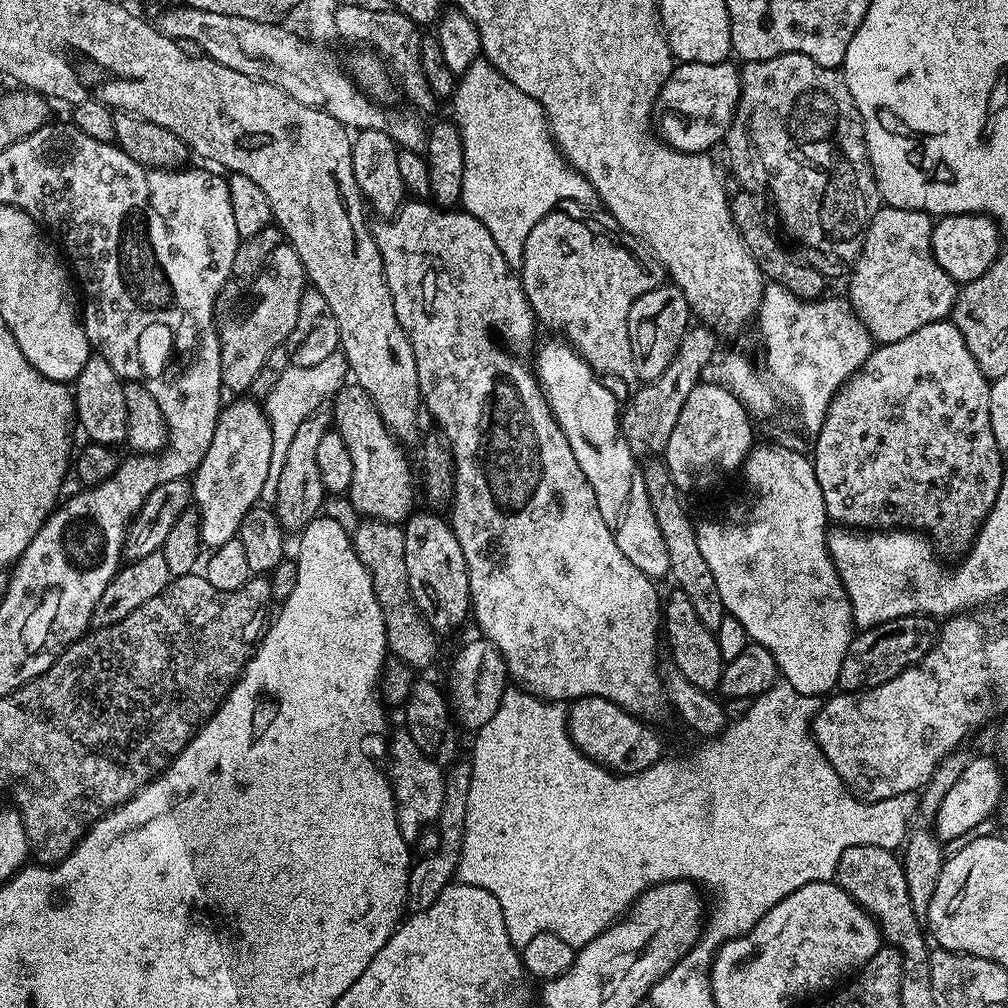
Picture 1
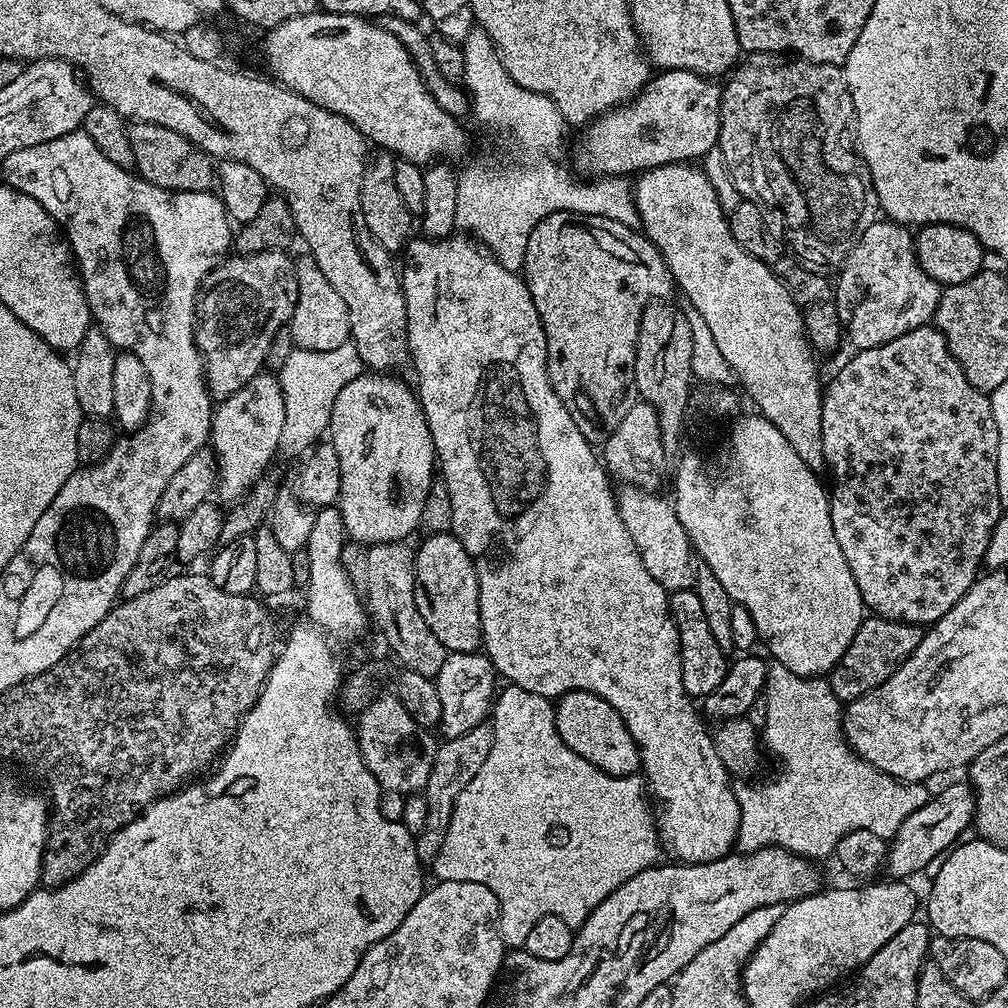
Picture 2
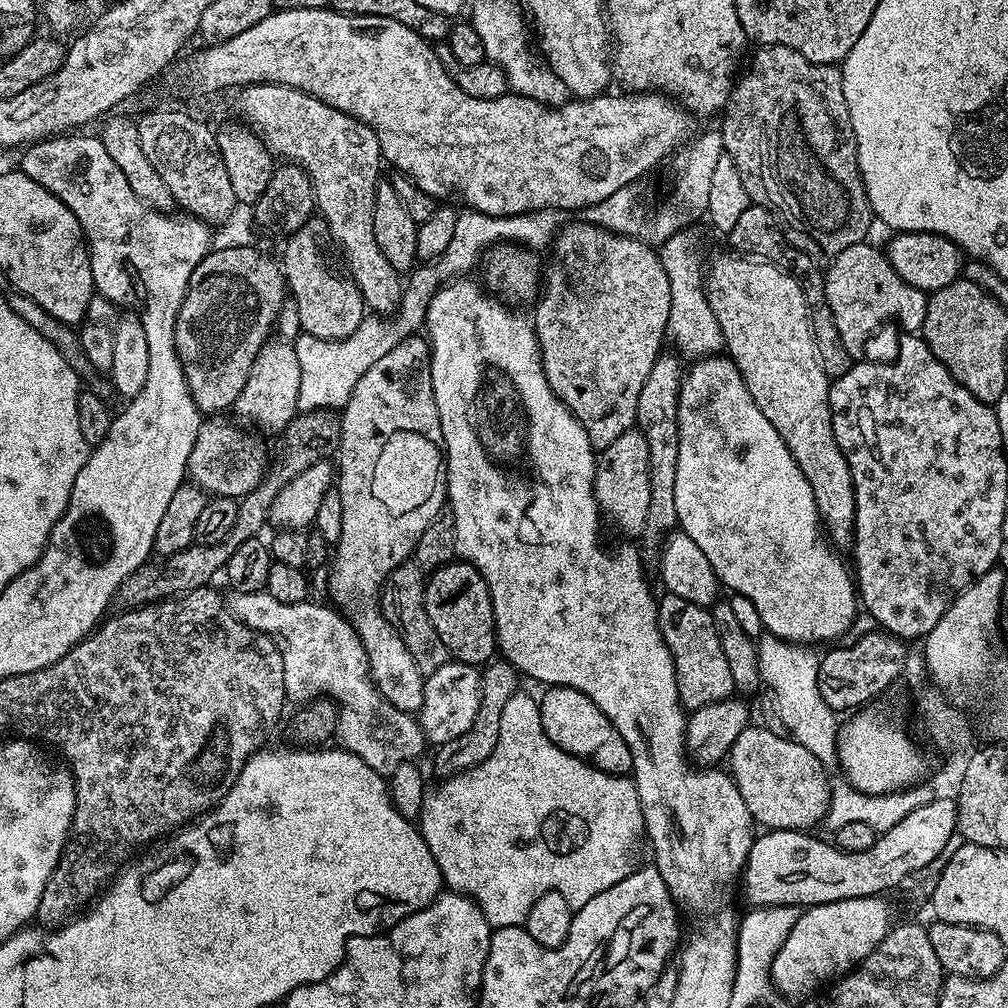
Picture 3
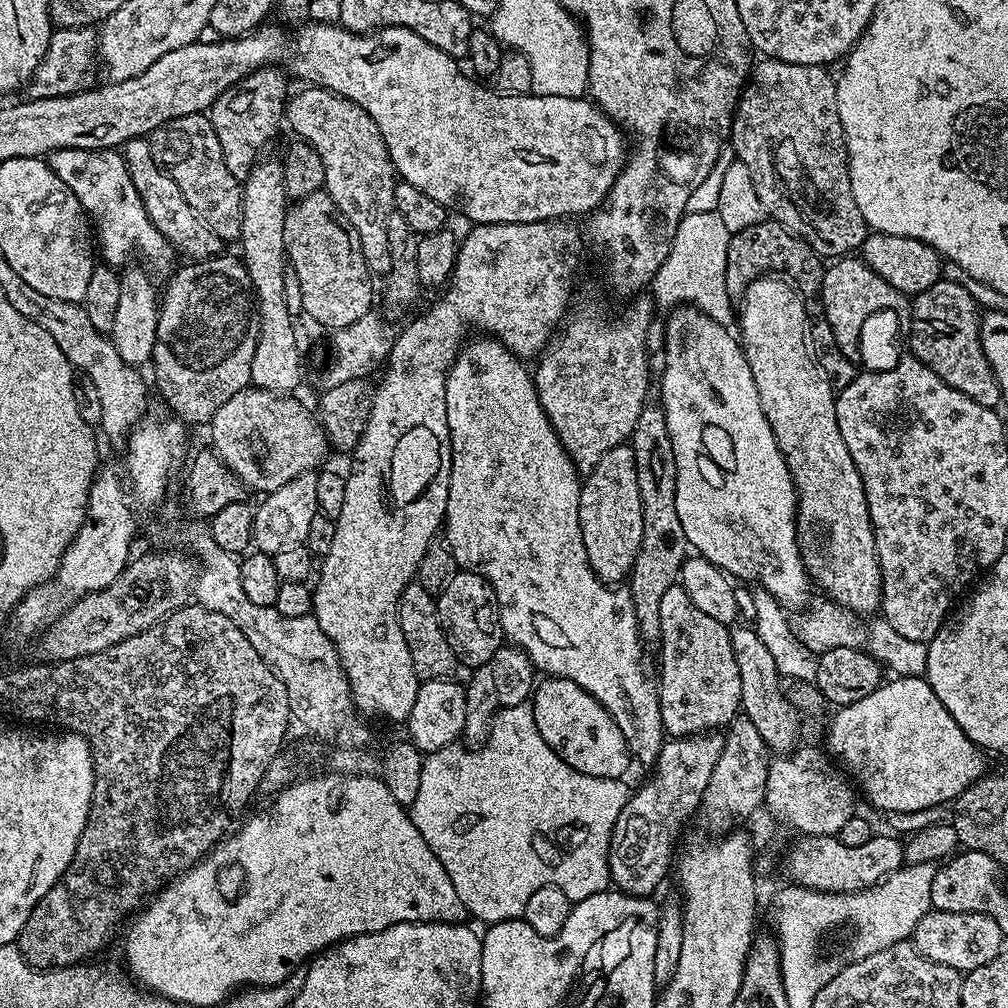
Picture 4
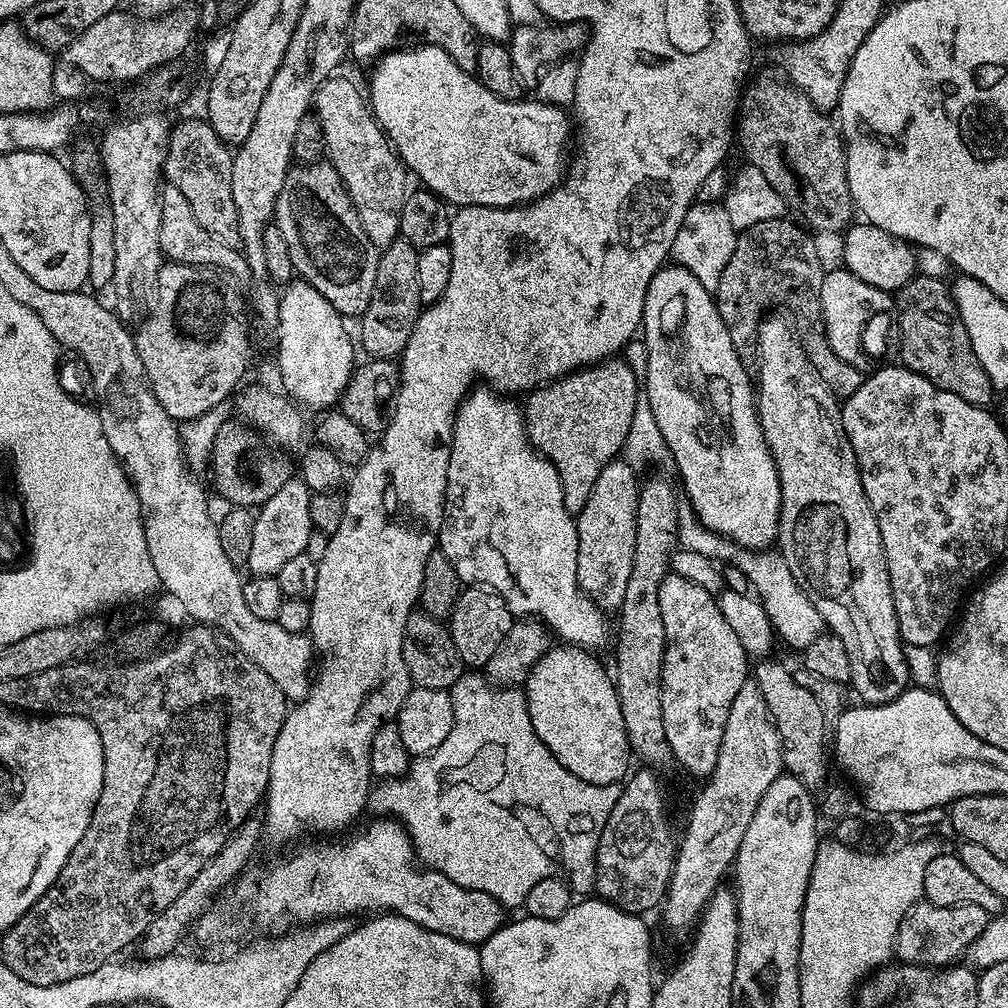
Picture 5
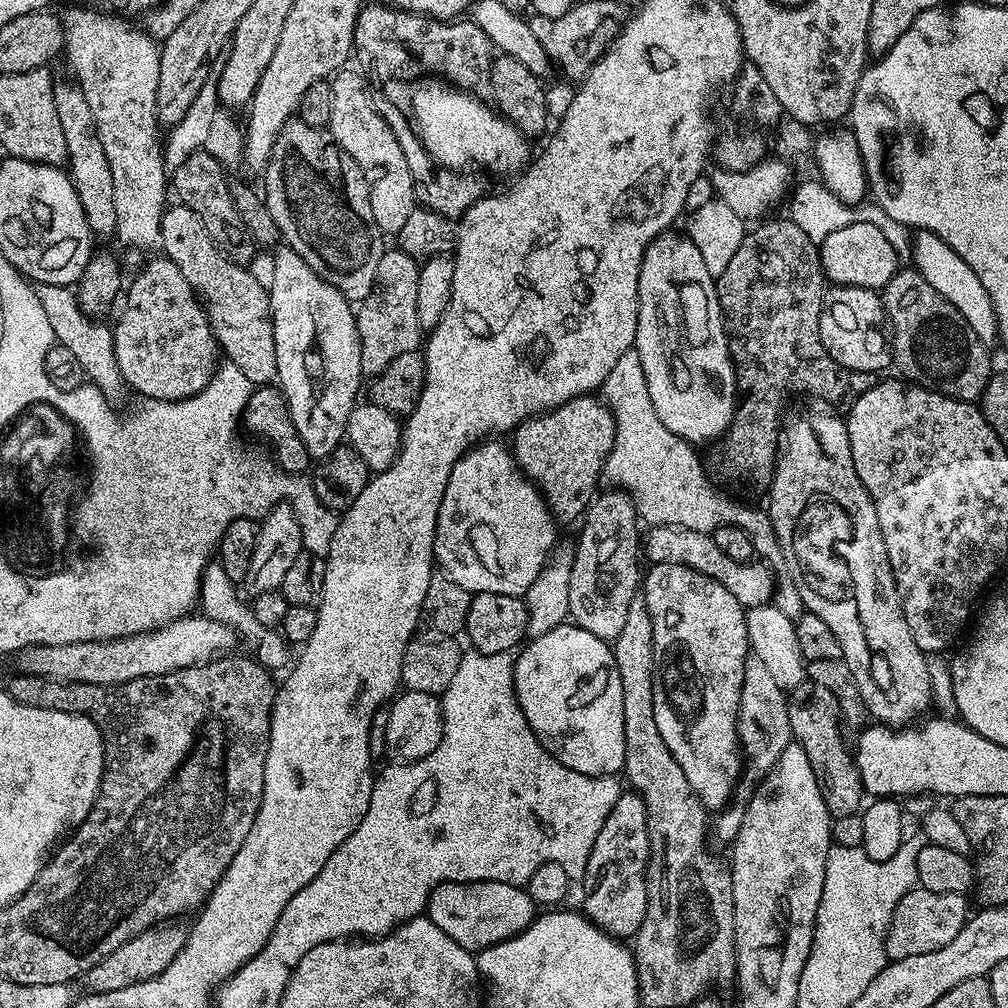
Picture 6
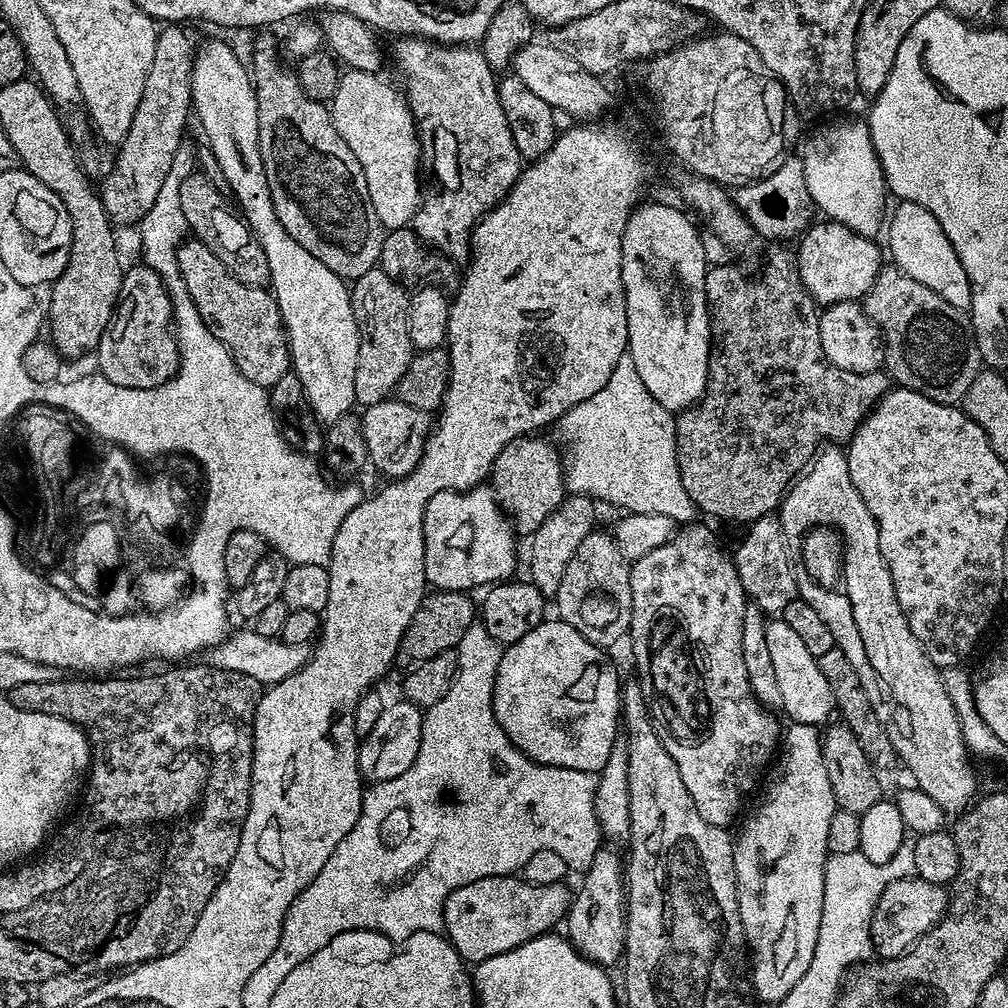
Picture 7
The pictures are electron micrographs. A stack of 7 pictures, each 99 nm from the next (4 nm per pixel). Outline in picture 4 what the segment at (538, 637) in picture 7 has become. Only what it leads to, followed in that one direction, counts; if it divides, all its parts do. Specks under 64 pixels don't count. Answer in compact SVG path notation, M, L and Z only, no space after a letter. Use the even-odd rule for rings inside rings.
M549 676L535 685L530 697L538 734L546 738L546 746L574 770L594 778L618 780L627 777L630 753L618 722L582 686L561 676Z

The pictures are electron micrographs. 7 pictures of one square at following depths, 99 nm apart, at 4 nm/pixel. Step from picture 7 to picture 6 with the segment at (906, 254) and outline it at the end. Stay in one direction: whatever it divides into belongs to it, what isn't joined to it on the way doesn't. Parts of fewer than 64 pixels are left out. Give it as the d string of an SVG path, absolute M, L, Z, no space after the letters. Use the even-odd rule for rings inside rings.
M920 230L913 235L912 242L912 264L916 271L922 274L922 278L926 278L926 282L930 282L930 286L934 286L934 290L938 290L938 294L942 294L942 298L946 298L946 302L958 310L958 314L962 314L962 318L966 318L970 330L978 334L985 346L992 346L992 343L995 345L1000 327L994 314L994 304L990 302L990 294L986 294L986 286L982 286L978 274L974 274L974 270L962 262L960 255L949 244L942 242L942 238L938 238L938 234Z

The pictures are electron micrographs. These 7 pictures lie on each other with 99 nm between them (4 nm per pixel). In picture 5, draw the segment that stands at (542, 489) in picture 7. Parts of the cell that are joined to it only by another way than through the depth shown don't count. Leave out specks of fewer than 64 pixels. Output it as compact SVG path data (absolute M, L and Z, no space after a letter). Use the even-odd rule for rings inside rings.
M613 358L561 376L527 393L523 401L528 441L552 461L562 482L566 510L578 514L590 499L598 474L624 451L638 399L638 374L627 360Z

